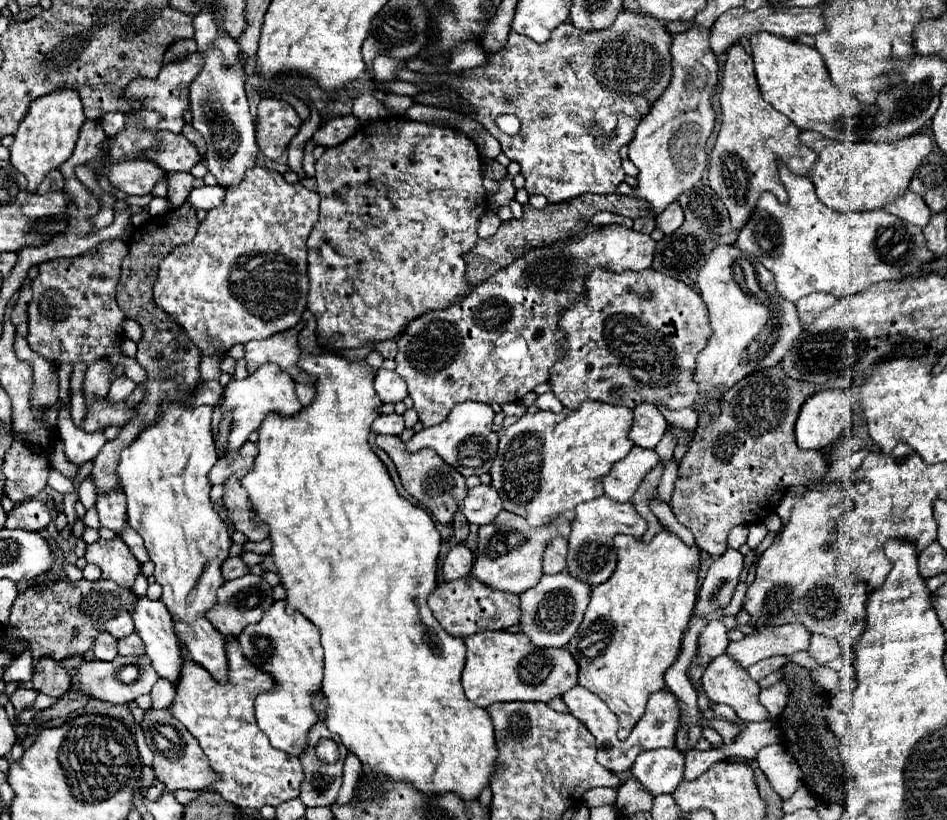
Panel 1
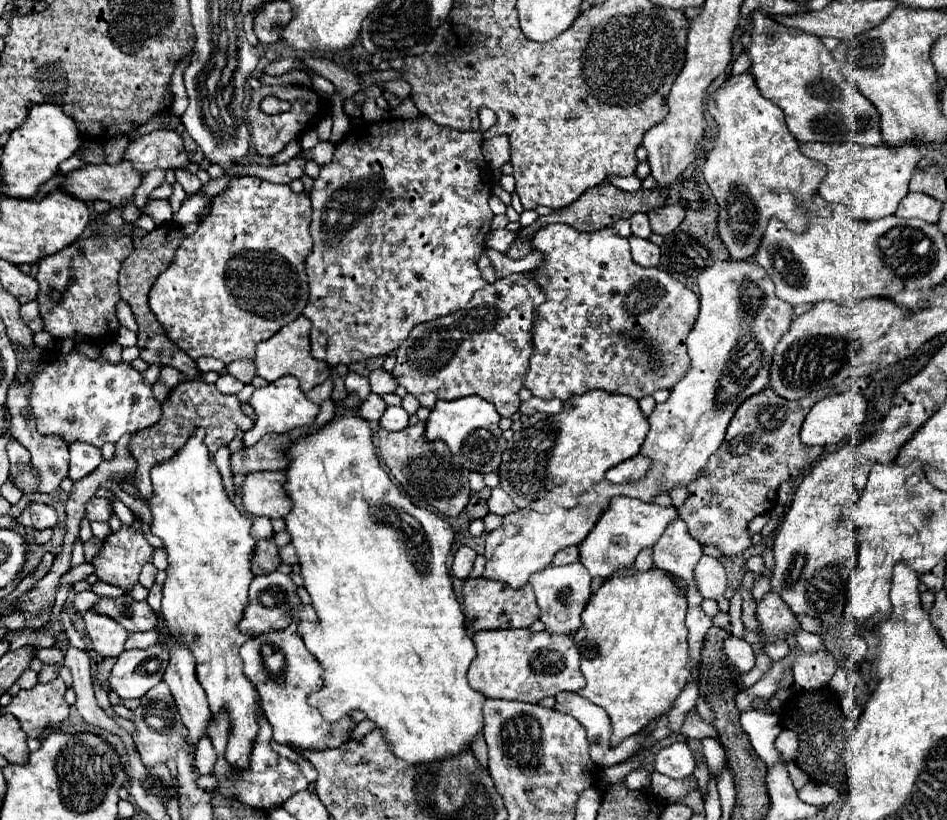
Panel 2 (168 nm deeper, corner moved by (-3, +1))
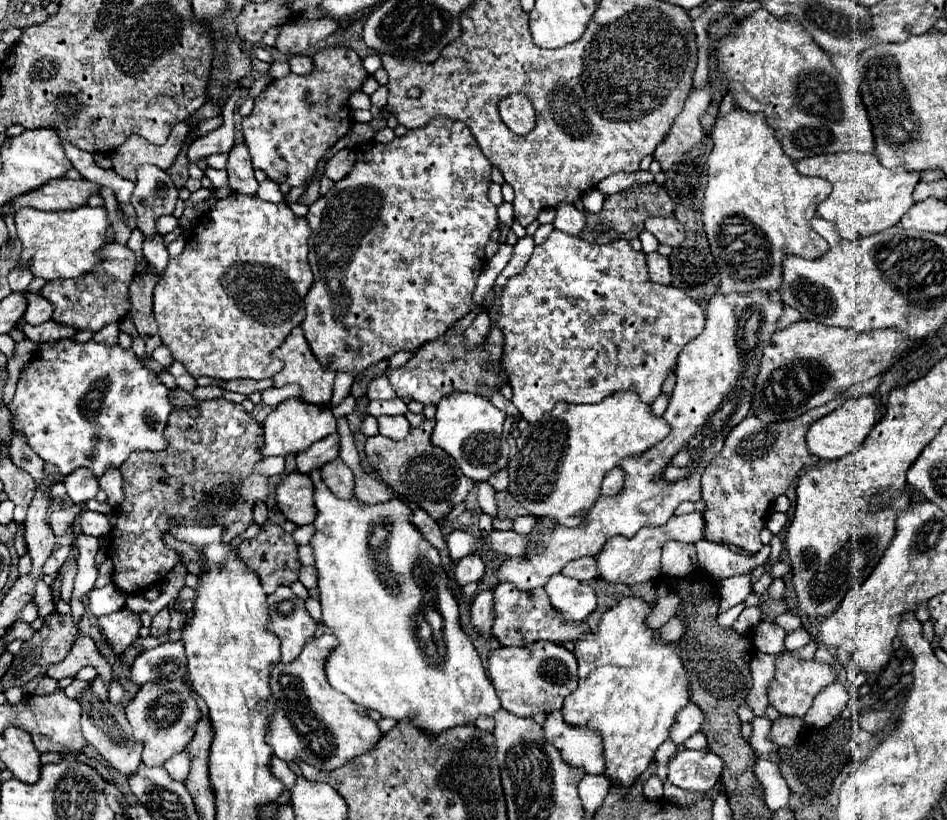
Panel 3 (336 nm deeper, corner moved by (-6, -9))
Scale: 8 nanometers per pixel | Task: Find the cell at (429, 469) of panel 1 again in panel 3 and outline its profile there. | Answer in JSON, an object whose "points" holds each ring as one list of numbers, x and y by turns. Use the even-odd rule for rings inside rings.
{"points":[[422,420,420,426,410,428,410,434,404,440,390,440,382,434,372,436,366,440,364,452,370,468,378,472,384,484,388,484,394,492,398,492,406,500,416,502,434,520,442,520,452,512,454,506,466,500,474,482,462,474,452,456,448,456,442,448,430,444,432,428,434,420]]}

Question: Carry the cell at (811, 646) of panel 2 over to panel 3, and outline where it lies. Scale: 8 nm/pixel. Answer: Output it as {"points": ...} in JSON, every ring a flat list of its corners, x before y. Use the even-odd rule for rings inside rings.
{"points":[[798,628,798,630,790,632,790,634,786,636,786,640,784,640,786,650,798,650,798,648,806,646,808,642,810,642,810,634,808,634,804,628]]}

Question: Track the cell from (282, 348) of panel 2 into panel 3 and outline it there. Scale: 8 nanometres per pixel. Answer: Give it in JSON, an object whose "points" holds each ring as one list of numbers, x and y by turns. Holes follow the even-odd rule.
{"points":[[300,326,292,328,292,332,286,336,284,344,274,350,274,358,284,360,282,372,278,372,274,376,274,386,280,388,280,386,286,386,286,384,298,384,302,388,302,398,306,402,310,402,310,404,322,404,322,402,328,402,332,398,332,384,334,384,336,372,328,370,326,366,322,366,316,360,316,356,312,354,312,350,310,350]]}

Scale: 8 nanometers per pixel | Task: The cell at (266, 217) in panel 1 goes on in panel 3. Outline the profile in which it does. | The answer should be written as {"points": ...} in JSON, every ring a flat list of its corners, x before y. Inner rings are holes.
{"points":[[238,192,218,200,212,210,200,216,186,248,180,256,168,262,154,288,154,316,158,322,160,338,170,348,172,358,180,360,192,378,210,376,222,380,262,380,272,378,282,370,284,364,278,358,272,358,272,350,284,342,294,326,302,324,306,314,302,300,312,286,312,270,306,260,308,236,308,222,294,216,286,202,272,204,258,196,244,196]]}

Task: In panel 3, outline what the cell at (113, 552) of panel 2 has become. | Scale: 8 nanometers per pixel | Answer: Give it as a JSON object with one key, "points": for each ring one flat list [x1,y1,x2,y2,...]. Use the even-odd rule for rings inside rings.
{"points":[[224,398,200,402,198,412,198,418,190,418,186,408,174,410,164,432,168,448,162,452,134,452,120,466,120,474,124,478,124,500,118,506,118,520,108,534,106,552,114,562,112,580,126,594,144,592,150,584,160,584,166,574,182,562,180,554,164,542,164,534,168,534,174,524,222,524,222,528,226,528,226,536,222,536,222,540,232,540,254,524,254,506,258,502,266,502,270,496,268,478,254,472,254,464,262,460,262,426,242,408,242,404,234,404]]}

